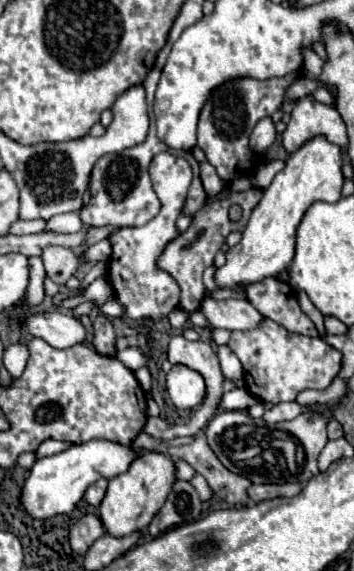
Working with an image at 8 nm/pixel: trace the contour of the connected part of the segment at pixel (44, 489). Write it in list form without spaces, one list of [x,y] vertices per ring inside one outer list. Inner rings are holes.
[[[90,440],[84,444],[72,444],[68,450],[36,460],[30,470],[30,476],[22,488],[22,506],[32,518],[52,518],[56,514],[72,512],[76,502],[84,496],[84,490],[100,478],[112,480],[118,474],[124,474],[130,464],[142,452],[134,444],[120,444],[112,440]]]

